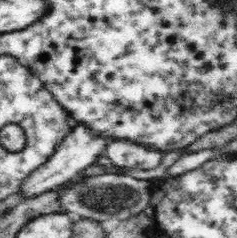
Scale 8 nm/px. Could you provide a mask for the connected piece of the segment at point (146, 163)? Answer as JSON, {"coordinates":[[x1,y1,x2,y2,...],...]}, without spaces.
{"coordinates":[[112,140,106,145,105,155,118,168,138,167,148,171,162,163,164,152,130,140]]}

